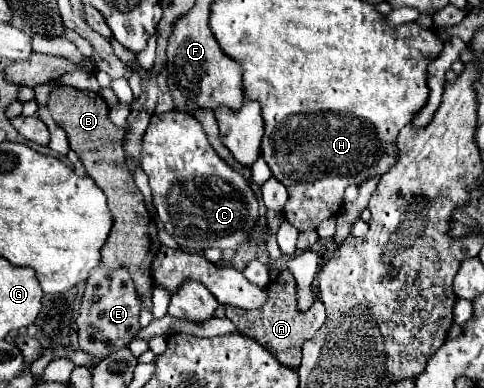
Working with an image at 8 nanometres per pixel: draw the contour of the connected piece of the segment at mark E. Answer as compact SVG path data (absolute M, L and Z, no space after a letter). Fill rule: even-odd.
M97 267L89 273L85 293L81 299L79 317L77 317L79 349L93 357L93 363L87 365L89 369L93 369L99 361L103 361L103 357L109 357L111 353L115 353L115 349L127 347L133 341L133 337L141 329L139 309L141 309L141 301L137 297L137 291L133 287L133 281L127 269L105 271Z

